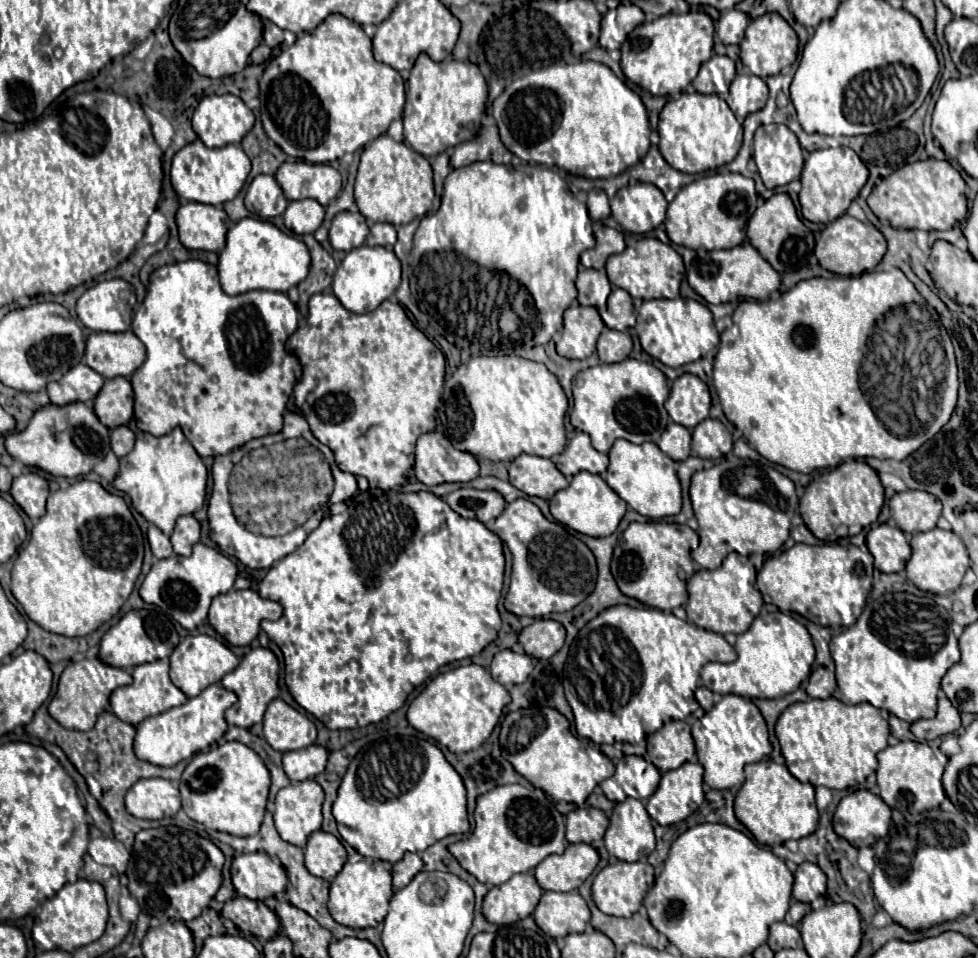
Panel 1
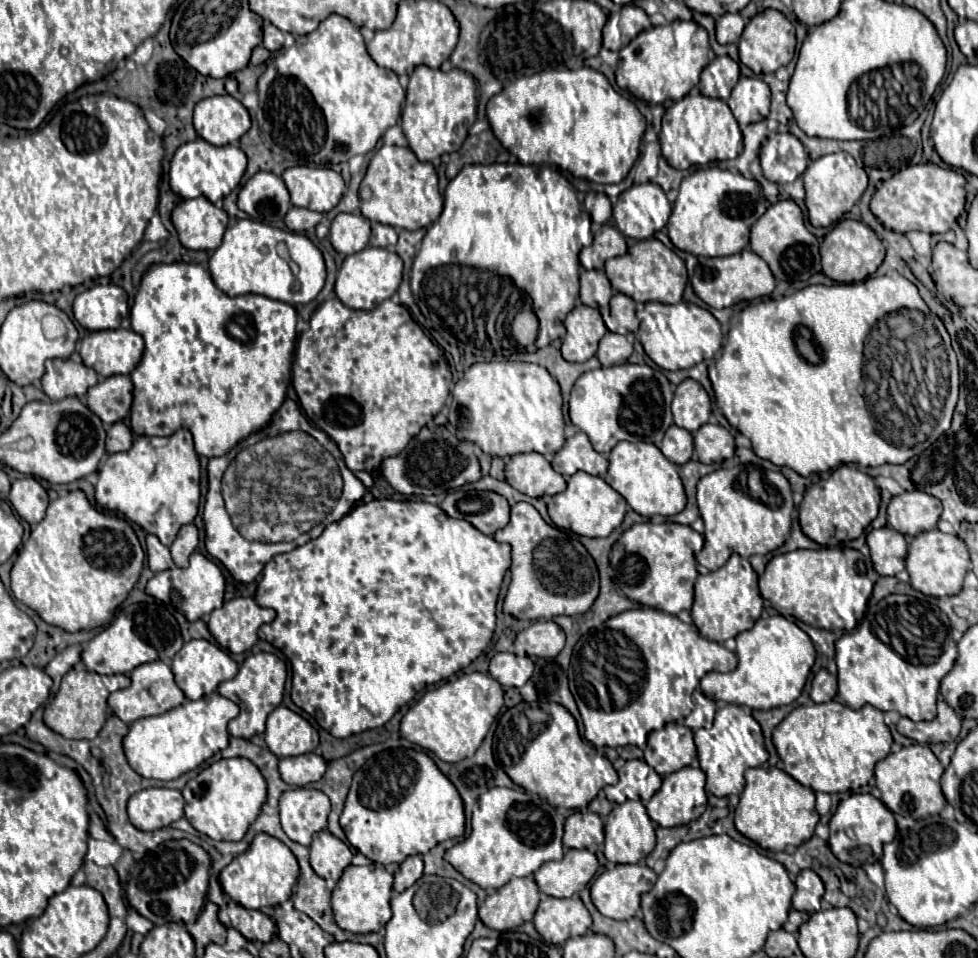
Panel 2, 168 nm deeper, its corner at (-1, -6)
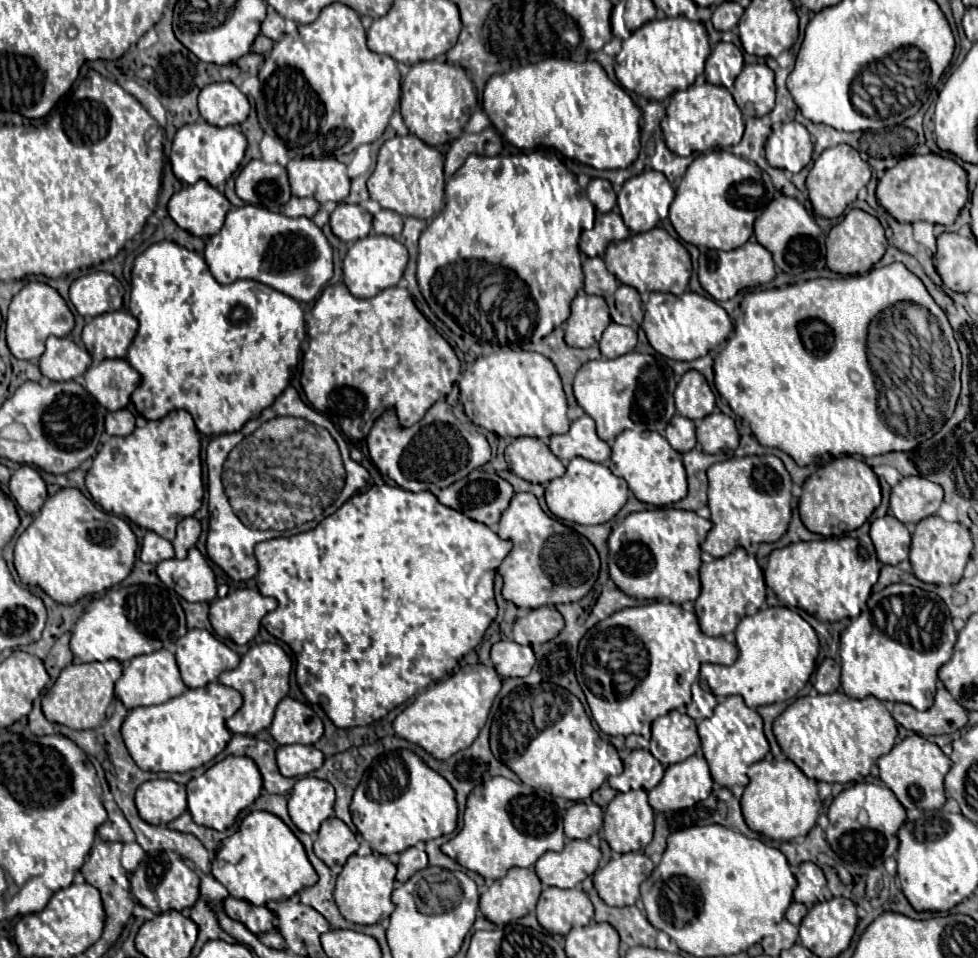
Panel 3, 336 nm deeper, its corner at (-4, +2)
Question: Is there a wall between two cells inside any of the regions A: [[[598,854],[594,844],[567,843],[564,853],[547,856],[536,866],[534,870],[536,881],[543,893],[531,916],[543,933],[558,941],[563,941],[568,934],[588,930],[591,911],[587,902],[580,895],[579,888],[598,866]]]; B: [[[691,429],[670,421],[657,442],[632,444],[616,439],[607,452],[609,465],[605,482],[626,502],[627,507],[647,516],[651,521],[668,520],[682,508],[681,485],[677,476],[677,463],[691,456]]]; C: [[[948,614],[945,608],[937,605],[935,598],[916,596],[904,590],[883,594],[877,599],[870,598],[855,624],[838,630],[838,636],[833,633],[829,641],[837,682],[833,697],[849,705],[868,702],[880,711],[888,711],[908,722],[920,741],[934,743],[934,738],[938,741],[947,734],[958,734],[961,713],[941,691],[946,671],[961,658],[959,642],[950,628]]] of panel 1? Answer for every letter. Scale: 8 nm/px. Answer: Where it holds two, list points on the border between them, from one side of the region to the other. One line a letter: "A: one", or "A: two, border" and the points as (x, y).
A: two, border (578, 889), (565, 892), (543, 891)
B: two, border (657, 444), (667, 455), (677, 462)
C: two, border (940, 691), (936, 695), (935, 714), (930, 718), (917, 719), (910, 724)

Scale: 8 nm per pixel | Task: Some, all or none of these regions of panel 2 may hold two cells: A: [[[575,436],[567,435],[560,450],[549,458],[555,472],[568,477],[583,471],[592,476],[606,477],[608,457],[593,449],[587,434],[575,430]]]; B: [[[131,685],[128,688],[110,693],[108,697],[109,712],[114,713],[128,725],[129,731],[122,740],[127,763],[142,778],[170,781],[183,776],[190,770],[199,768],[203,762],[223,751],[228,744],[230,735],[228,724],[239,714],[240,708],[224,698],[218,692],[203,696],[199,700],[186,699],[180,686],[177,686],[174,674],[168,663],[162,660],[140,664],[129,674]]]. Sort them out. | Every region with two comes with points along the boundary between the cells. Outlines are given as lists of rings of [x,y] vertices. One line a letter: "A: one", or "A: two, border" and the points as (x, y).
A: one
B: two, border (186, 699), (162, 713), (140, 717), (127, 724)

